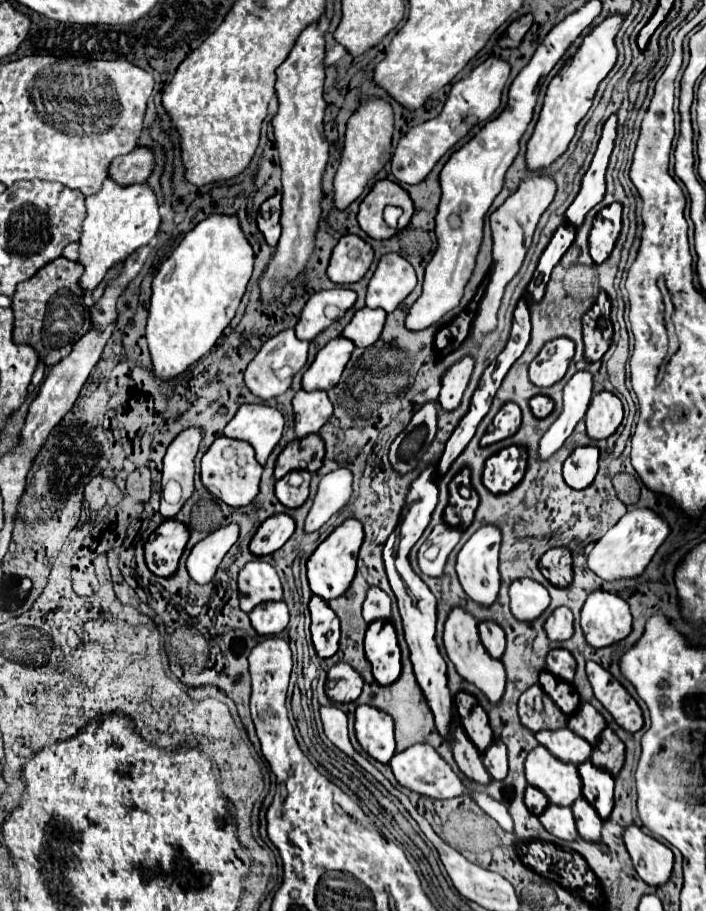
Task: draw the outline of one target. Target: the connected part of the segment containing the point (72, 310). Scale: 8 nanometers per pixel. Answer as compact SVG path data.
M65 257L53 259L49 265L41 267L33 279L21 283L13 295L13 313L15 313L15 329L13 341L15 343L29 343L39 353L45 365L55 365L63 357L71 353L75 341L85 335L91 327L89 309L83 303L85 291L79 285L83 275L83 267L77 261L69 261Z

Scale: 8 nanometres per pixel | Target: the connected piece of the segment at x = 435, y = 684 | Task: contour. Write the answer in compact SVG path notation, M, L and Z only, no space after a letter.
M429 467L411 483L411 489L409 489L407 501L405 501L405 509L401 515L401 523L389 535L385 549L383 549L383 559L385 559L385 571L389 577L391 589L397 597L397 605L399 605L399 611L403 617L405 639L407 639L407 645L411 651L411 663L413 663L417 683L435 715L435 725L437 725L439 735L443 739L449 739L449 735L453 733L453 725L455 725L455 703L453 703L453 695L447 687L447 665L435 643L435 623L437 623L435 595L421 581L421 577L415 575L413 569L409 567L409 551L417 543L417 539L423 535L425 527L429 525L435 505L437 505L437 481L435 481L435 469Z

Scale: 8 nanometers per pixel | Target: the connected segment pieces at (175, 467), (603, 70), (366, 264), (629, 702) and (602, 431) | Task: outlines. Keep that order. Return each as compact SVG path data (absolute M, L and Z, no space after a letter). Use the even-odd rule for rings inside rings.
M189 427L185 431L181 431L167 449L167 455L163 459L163 485L169 479L175 479L181 483L183 495L181 495L179 503L175 503L175 505L161 501L159 511L165 519L173 519L177 515L177 511L183 507L183 503L193 493L193 475L195 475L193 459L199 451L199 445L201 445L201 427Z
M613 15L607 17L601 25L597 25L581 43L579 51L563 65L563 69L553 77L549 83L545 103L541 109L541 117L535 125L533 137L527 143L527 169L529 171L539 171L555 163L569 147L577 123L585 117L585 113L591 107L591 101L595 97L597 85L605 79L605 75L611 71L611 67L617 61L617 49L615 49L615 35L619 31L623 17Z
M343 235L333 249L327 275L333 283L357 283L373 263L373 249L359 235Z
M587 661L587 677L595 691L595 697L625 731L635 733L643 727L641 707L607 669L595 661Z
M601 391L593 395L591 405L585 413L587 435L591 439L607 439L617 431L623 419L623 405L611 391Z

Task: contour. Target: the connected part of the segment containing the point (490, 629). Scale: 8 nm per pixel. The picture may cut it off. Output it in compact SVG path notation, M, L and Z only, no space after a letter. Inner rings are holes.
M483 621L483 623L479 623L479 635L481 635L481 643L489 651L489 655L493 655L493 659L501 659L505 653L505 647L507 647L503 629L493 621Z

